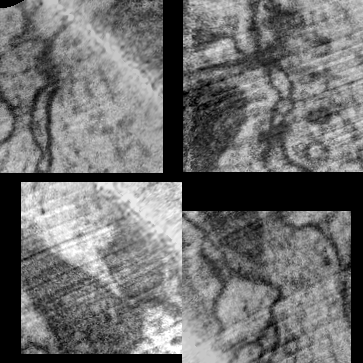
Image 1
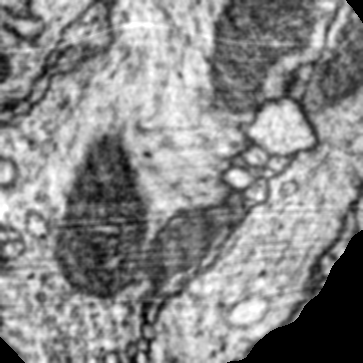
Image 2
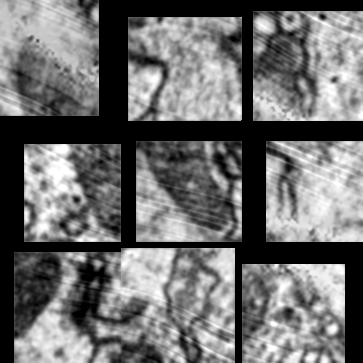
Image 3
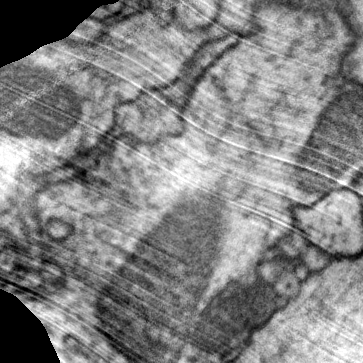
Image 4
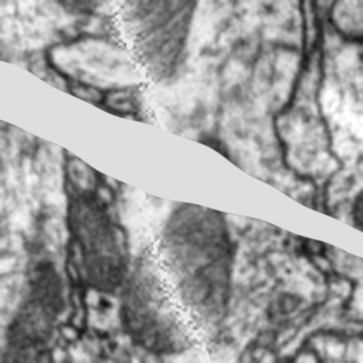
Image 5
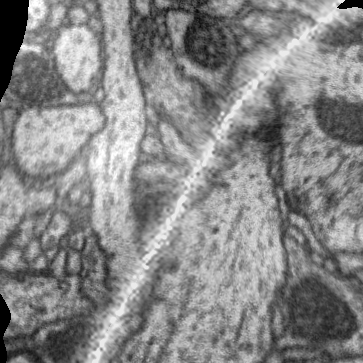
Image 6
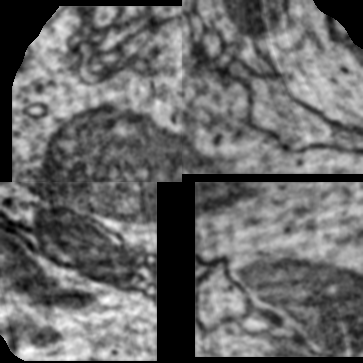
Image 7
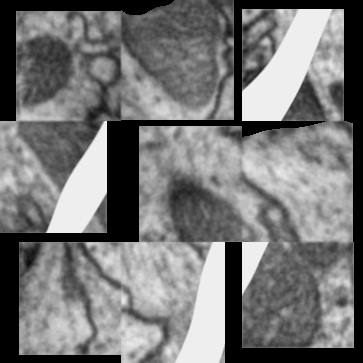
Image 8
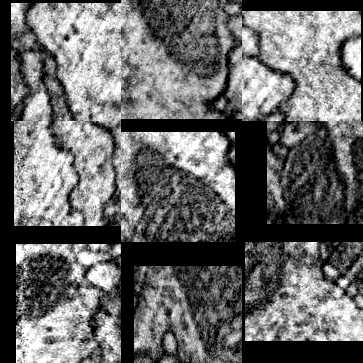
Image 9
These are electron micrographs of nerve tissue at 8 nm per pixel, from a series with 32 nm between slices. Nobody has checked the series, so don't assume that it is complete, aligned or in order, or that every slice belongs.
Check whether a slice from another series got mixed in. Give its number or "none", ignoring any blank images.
6

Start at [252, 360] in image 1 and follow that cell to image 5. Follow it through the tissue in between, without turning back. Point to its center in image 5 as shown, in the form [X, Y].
[116, 101]

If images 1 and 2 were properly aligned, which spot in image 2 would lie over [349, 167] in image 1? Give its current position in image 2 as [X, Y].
[14, 213]

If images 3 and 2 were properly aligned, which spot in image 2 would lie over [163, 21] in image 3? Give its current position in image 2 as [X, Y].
[345, 115]

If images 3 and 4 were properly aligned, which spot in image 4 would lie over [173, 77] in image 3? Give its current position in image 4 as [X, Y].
[361, 267]

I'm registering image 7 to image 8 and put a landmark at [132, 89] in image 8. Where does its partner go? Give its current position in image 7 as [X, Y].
[331, 239]

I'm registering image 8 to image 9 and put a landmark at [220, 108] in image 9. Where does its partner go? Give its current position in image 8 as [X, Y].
[228, 132]

